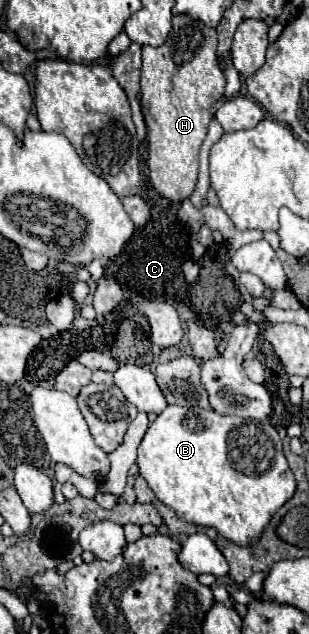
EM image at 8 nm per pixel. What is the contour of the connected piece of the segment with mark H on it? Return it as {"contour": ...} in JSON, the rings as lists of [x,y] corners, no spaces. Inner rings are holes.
{"contour":[[[174,16],[172,32],[164,46],[158,46],[158,48],[142,46],[140,102],[142,102],[142,114],[148,130],[148,170],[150,170],[148,176],[156,192],[170,202],[182,202],[190,198],[190,194],[194,192],[196,178],[198,178],[198,152],[208,132],[212,106],[224,96],[226,78],[218,66],[216,44],[218,44],[218,36],[214,28],[208,28],[206,24],[192,20],[190,16]]]}

